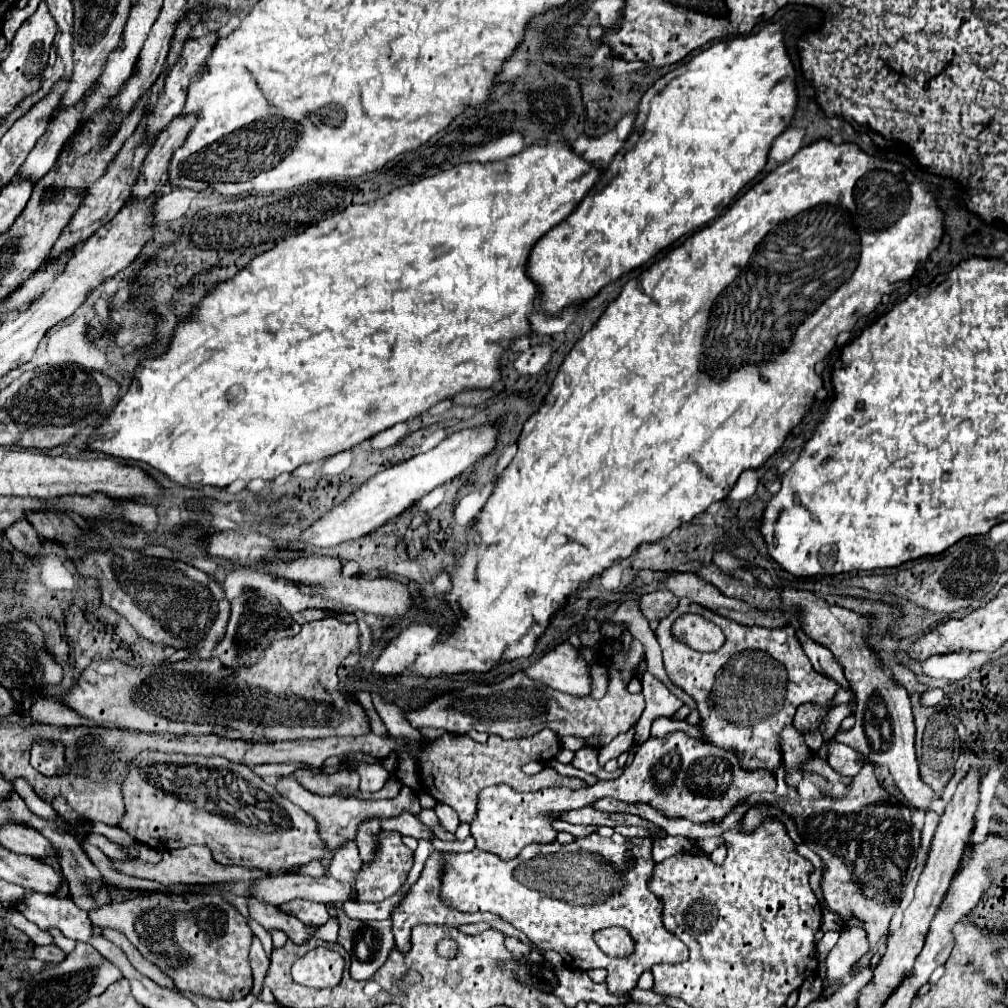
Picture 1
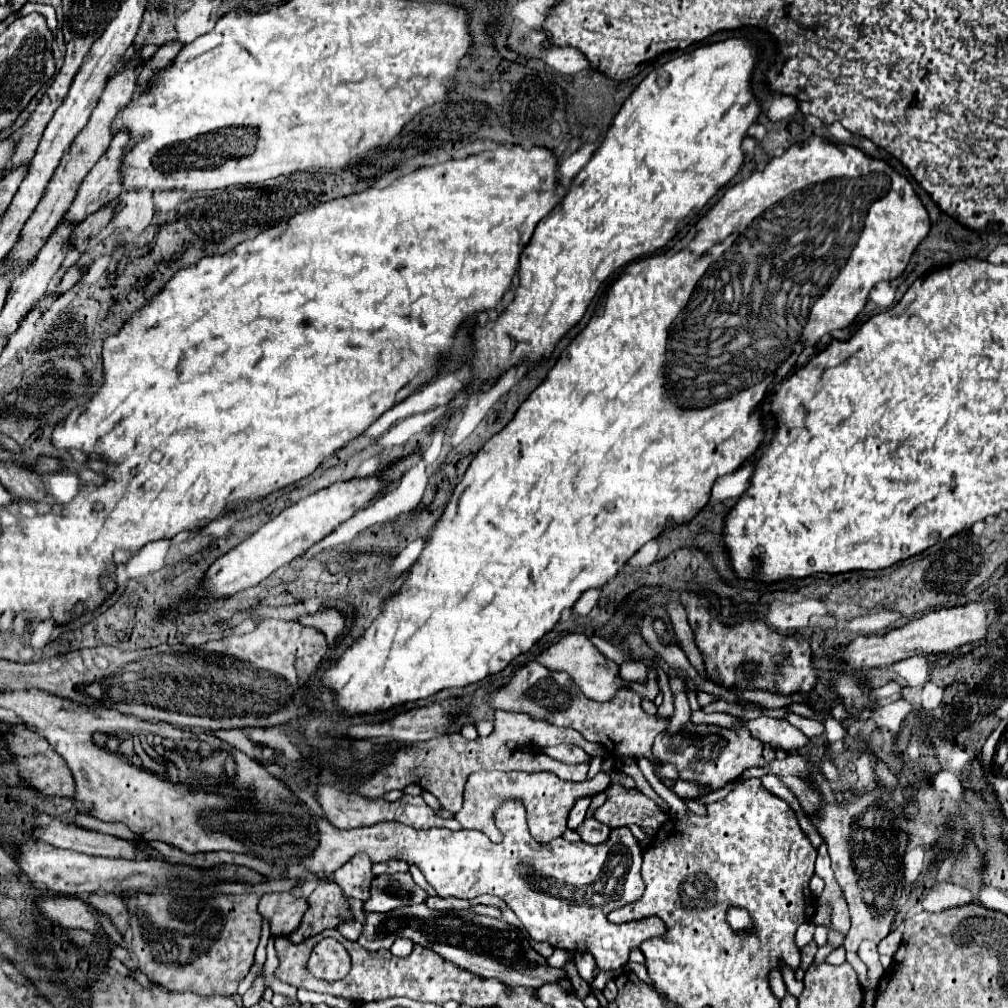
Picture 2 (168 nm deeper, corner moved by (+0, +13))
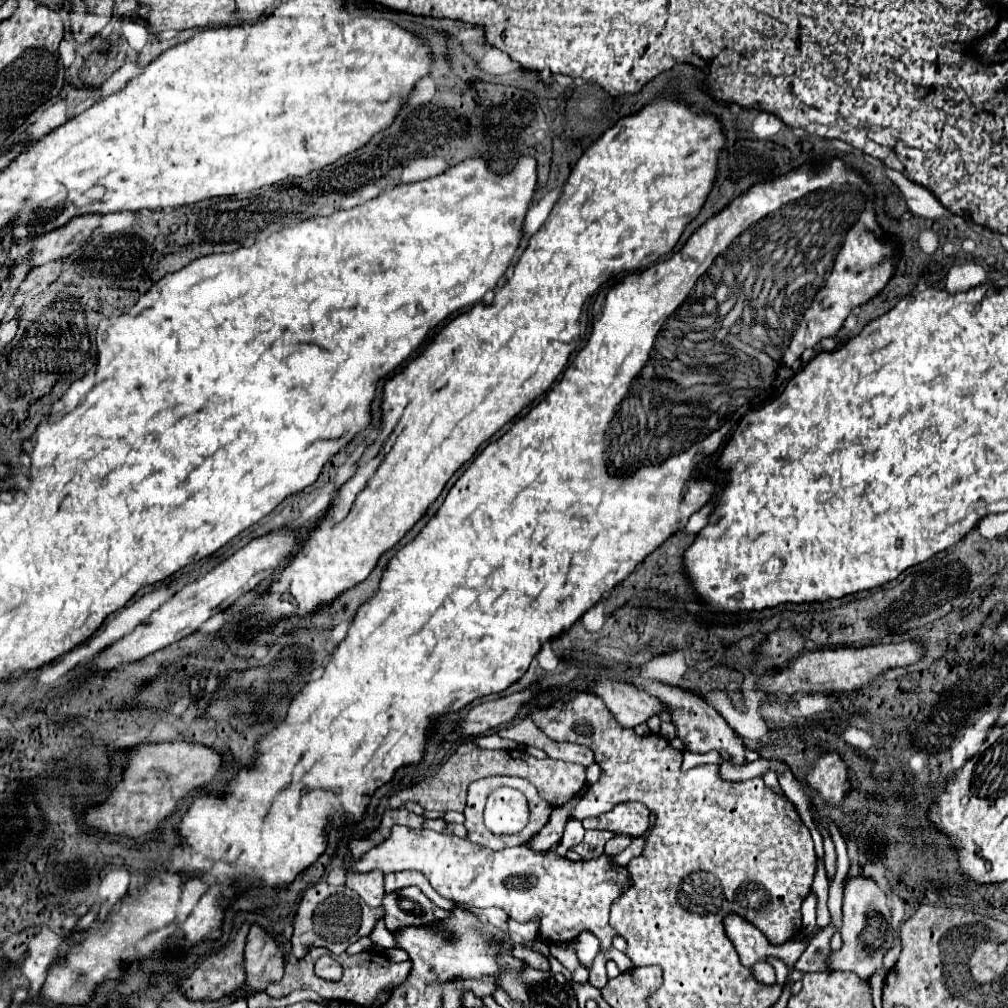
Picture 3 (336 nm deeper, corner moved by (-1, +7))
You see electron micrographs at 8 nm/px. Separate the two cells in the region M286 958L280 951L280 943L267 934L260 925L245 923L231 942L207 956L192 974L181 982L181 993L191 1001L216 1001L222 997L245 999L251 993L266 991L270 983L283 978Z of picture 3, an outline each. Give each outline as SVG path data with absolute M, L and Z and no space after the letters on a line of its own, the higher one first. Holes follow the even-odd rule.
M245 923L238 929L238 932L231 942L229 942L224 948L219 949L216 952L213 952L210 956L207 956L202 962L197 964L198 966L192 974L185 978L184 981L187 983L181 982L180 988L181 993L185 998L191 1001L216 1001L222 997L235 997L235 994L242 986L243 981L245 980L245 972L243 970L244 962L244 950L246 945L246 937L250 930L250 925Z
M260 925L250 926L244 950L245 980L238 988L235 999L245 999L251 993L266 991L270 983L283 978L286 962L279 941Z

